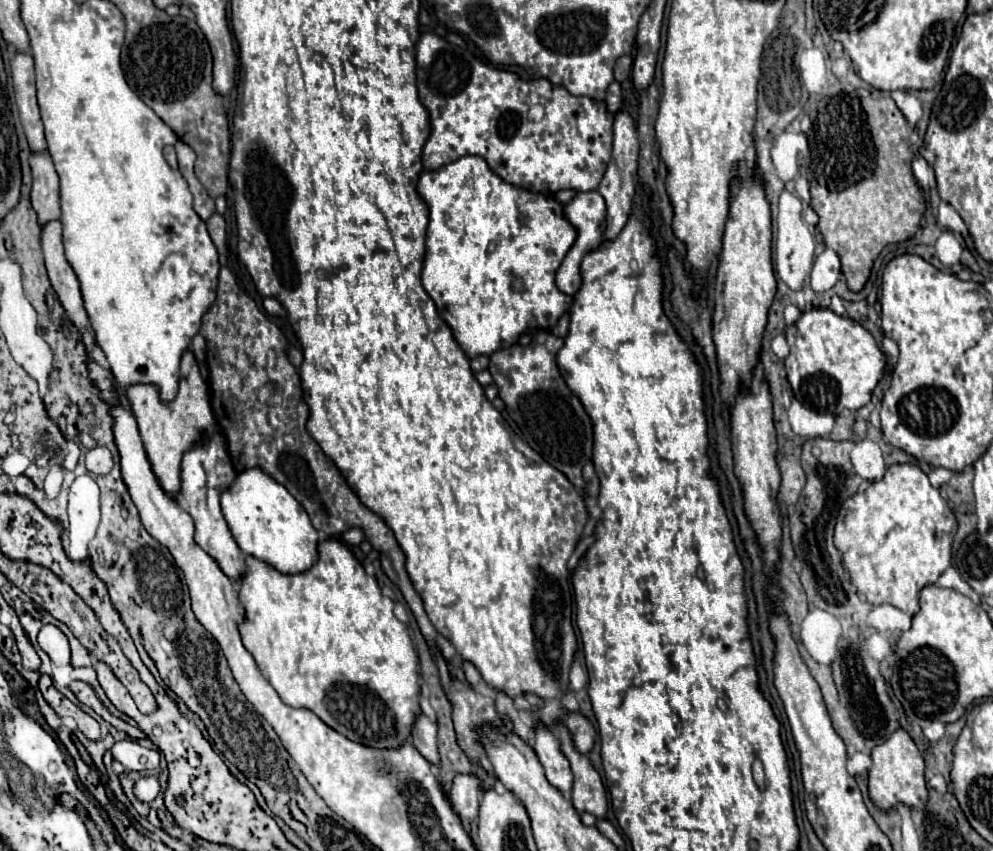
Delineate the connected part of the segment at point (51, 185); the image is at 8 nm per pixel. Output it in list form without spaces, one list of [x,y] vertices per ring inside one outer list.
[[[48,152],[30,154],[30,168],[34,176],[32,184],[32,208],[38,214],[40,226],[60,220],[60,200],[58,200],[58,174],[54,170],[52,158]]]

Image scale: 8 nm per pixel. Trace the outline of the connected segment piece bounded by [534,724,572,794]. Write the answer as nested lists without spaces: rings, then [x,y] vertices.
[[[542,724],[536,726],[536,738],[534,738],[534,752],[538,760],[544,766],[546,780],[560,790],[562,794],[568,794],[572,790],[572,772],[570,762],[560,752],[560,742],[554,732],[546,730]]]

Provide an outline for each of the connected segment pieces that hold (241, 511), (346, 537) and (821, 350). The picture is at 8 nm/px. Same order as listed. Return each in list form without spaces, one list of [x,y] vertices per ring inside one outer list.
[[[260,468],[244,470],[236,476],[232,488],[222,492],[222,512],[242,554],[254,556],[282,574],[302,574],[316,564],[320,536],[306,510]]]
[[[351,528],[344,532],[342,536],[343,542],[348,543],[347,546],[358,546],[364,541],[362,539],[365,539],[365,536],[359,528]]]
[[[812,308],[800,320],[786,328],[790,354],[786,358],[786,374],[794,396],[810,410],[838,416],[842,410],[858,410],[870,402],[872,390],[880,382],[886,366],[886,356],[878,348],[872,334],[848,316],[838,316],[828,308]]]

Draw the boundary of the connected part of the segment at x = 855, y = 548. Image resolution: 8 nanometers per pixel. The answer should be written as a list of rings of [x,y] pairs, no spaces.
[[[892,464],[884,478],[872,482],[864,492],[850,496],[838,512],[834,526],[834,546],[838,548],[844,568],[852,576],[852,584],[872,605],[892,604],[914,616],[918,612],[918,594],[924,586],[936,584],[940,574],[950,566],[952,540],[958,522],[954,510],[940,496],[938,488],[928,482],[928,476],[914,464]]]

